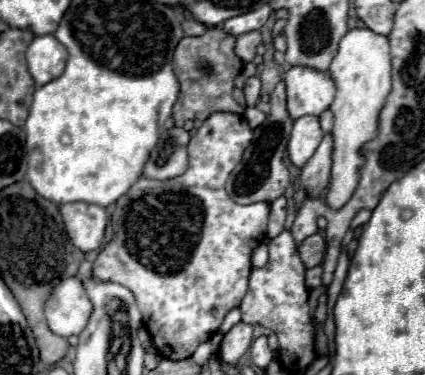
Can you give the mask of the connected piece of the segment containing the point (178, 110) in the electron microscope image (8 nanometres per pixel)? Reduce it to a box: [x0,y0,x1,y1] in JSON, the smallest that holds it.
[174,28,244,126]

